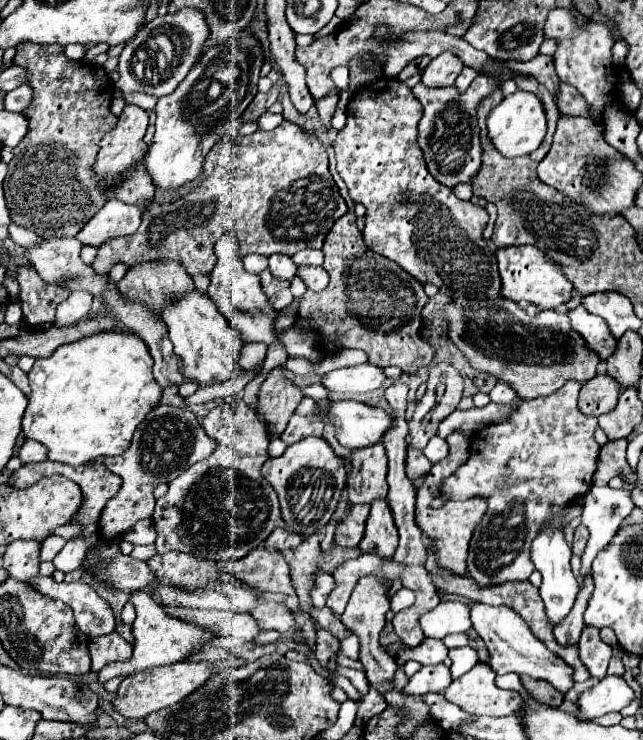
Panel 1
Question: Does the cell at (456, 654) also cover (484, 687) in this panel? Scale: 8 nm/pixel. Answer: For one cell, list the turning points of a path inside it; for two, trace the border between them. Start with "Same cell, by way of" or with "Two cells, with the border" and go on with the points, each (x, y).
Two cells, with the border (453, 679), (458, 679), (458, 677), (470, 671), (479, 661)

